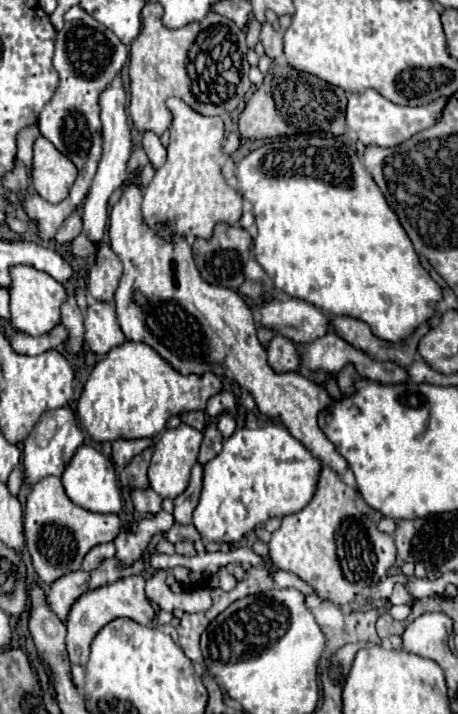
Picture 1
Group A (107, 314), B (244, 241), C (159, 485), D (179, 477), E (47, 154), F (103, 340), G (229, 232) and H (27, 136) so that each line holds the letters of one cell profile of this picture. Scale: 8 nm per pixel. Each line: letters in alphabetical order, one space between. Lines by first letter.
A F
B G
C D
E
H

